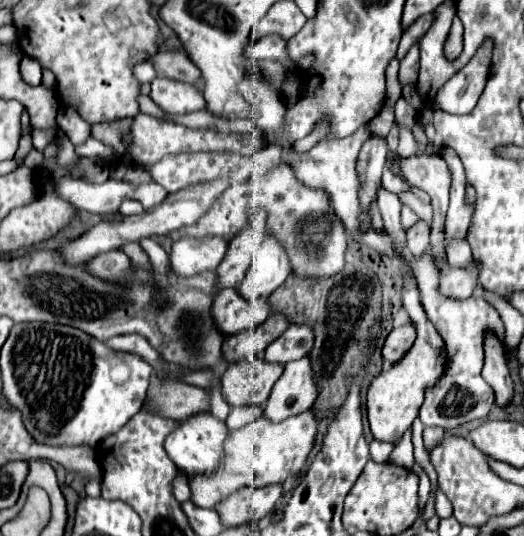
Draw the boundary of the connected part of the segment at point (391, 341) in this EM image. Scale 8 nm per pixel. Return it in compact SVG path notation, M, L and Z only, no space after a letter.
M407 322L407 324L399 326L399 328L393 328L391 334L385 340L383 356L389 362L397 362L411 348L411 344L415 342L415 332L417 332L417 328L415 328L413 322Z

